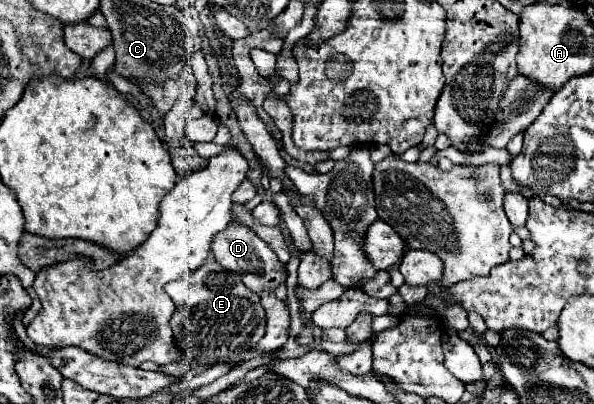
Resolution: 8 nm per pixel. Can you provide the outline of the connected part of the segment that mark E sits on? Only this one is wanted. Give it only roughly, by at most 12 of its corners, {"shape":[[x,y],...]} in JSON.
{"shape":[[209,261],[165,285],[175,347],[235,363],[265,335],[261,297]]}

